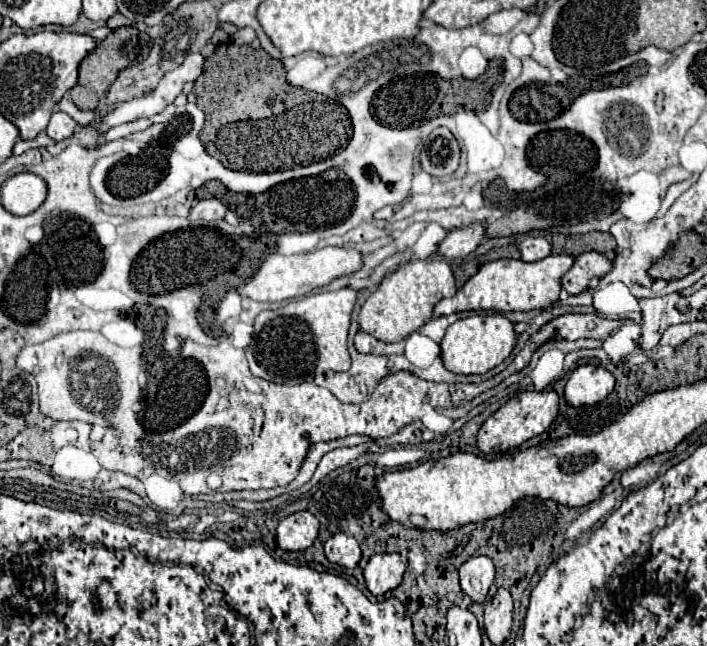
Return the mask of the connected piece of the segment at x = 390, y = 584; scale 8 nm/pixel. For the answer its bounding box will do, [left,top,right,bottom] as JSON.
[364,553,406,595]

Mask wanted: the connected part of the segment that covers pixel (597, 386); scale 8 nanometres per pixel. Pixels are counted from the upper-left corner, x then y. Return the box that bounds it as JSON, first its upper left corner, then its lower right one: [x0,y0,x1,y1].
[564,365,614,407]

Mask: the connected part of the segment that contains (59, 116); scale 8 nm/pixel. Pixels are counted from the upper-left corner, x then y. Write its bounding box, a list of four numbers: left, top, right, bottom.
[46,111,76,141]

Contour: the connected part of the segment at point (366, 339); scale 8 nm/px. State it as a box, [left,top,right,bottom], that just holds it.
[354,331,378,353]

